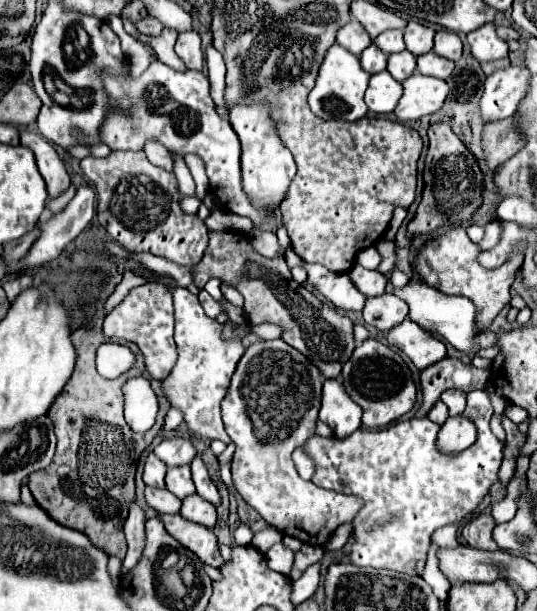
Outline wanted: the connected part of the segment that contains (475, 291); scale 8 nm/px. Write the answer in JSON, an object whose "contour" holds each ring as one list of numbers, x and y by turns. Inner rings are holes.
{"contour":[[454,226,450,232,442,234,440,238,428,242,418,258,416,258,416,270,424,278,424,282,442,294,456,294,456,296,468,296,474,306,478,308,478,326,486,330,496,314,510,302,510,286,514,282,514,276,518,272,518,266,510,260,500,268,488,270,478,262,478,246,468,238,466,230,462,226]]}

